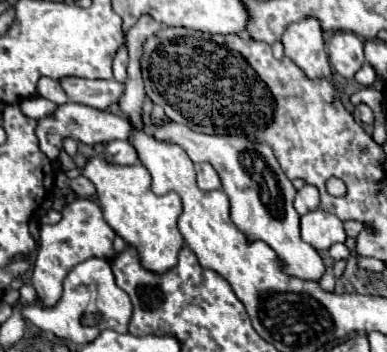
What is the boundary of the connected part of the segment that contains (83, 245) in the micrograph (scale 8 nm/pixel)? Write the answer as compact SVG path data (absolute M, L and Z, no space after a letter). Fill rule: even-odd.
M76 199L68 203L62 209L62 219L58 223L40 225L40 249L34 261L30 283L34 285L42 305L52 307L60 299L64 277L80 261L90 257L100 257L110 261L116 255L112 247L114 237L116 233L114 229L110 229L110 225L106 225L106 219L102 217L102 209L96 205L96 201L90 201L90 199ZM68 213L72 215L68 217Z

